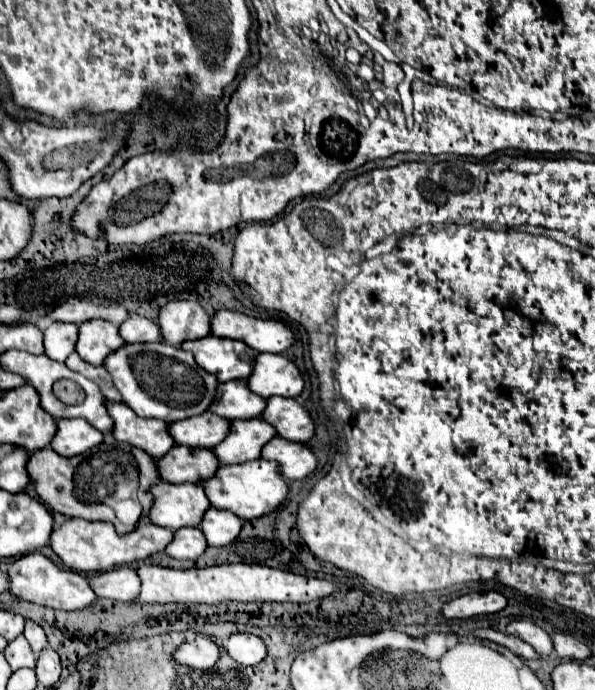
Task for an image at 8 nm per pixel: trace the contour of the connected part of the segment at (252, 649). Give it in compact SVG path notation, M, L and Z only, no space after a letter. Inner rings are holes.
M233 634L227 640L227 654L243 664L243 666L255 666L267 656L267 646L259 636L253 634Z

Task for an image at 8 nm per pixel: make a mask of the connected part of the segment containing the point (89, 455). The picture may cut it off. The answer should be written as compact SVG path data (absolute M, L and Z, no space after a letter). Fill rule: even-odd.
M99 444L85 454L73 456L73 458L63 458L55 454L49 446L45 446L39 452L33 452L29 462L27 462L27 472L31 478L31 484L35 486L35 492L43 500L45 506L49 506L53 512L59 512L69 518L85 518L85 520L103 520L103 522L113 522L115 526L119 524L115 518L113 508L107 506L107 500L111 492L117 490L117 484L139 484L139 502L145 510L145 516L153 504L153 496L149 494L149 486L159 480L155 460L149 458L143 450L137 450L129 444ZM131 462L139 462L139 474L133 474ZM91 492L97 494L97 500L101 498L99 504L91 504Z

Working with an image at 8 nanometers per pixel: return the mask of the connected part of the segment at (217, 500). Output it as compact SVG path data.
M263 458L239 466L221 466L221 470L207 478L207 482L201 482L201 486L205 486L205 494L215 508L229 510L241 520L259 518L273 512L287 496L287 482L281 478L279 466Z

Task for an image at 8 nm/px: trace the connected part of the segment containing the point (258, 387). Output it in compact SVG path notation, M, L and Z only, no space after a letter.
M257 354L251 378L247 386L261 398L291 396L295 398L303 390L303 378L297 366L283 354Z

